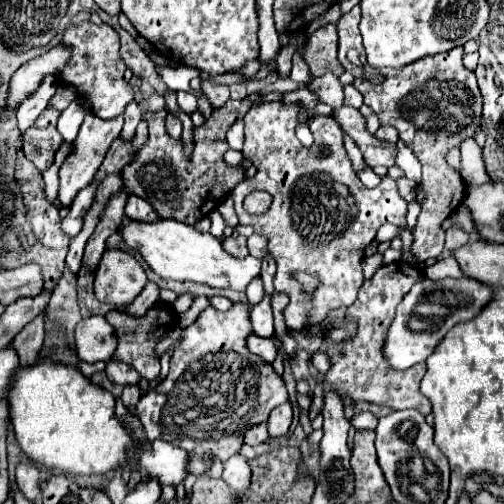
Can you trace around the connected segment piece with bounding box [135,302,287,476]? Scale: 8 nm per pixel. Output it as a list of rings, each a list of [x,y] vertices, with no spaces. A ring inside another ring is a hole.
[[[235,302],[231,310],[219,312],[213,306],[205,308],[199,318],[187,328],[185,338],[171,356],[171,368],[165,380],[161,380],[147,396],[143,396],[135,408],[137,418],[141,420],[147,440],[167,440],[183,450],[191,450],[191,472],[199,476],[203,472],[203,454],[211,450],[219,460],[229,460],[239,454],[245,438],[245,430],[255,424],[261,424],[269,418],[269,412],[287,402],[287,386],[283,378],[273,370],[271,364],[265,364],[261,356],[249,352],[245,338],[251,332],[247,328],[247,306]]]

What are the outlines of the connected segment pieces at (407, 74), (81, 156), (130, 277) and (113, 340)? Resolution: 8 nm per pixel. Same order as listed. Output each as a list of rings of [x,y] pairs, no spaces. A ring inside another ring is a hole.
[[[359,4],[351,8],[349,14],[343,14],[337,22],[339,34],[339,62],[347,72],[355,76],[353,86],[363,94],[363,104],[367,104],[379,118],[383,126],[393,126],[399,132],[399,138],[417,154],[423,164],[423,192],[425,198],[421,202],[421,214],[413,228],[413,244],[411,254],[417,260],[437,258],[443,250],[445,230],[441,228],[443,220],[461,204],[465,194],[465,182],[461,174],[447,164],[447,154],[451,148],[459,148],[463,140],[473,138],[481,128],[481,92],[477,86],[475,72],[467,70],[461,62],[463,48],[453,48],[443,54],[421,58],[407,68],[387,72],[385,80],[377,86],[369,84],[363,76],[363,68],[347,62],[347,50],[355,48],[361,58],[365,56],[361,34],[359,34]]]
[[[93,114],[85,116],[85,120],[81,124],[81,130],[79,130],[79,136],[73,142],[73,154],[65,160],[65,164],[59,170],[59,178],[61,178],[61,184],[59,184],[59,204],[61,206],[69,206],[73,202],[73,198],[77,196],[77,192],[81,188],[85,188],[93,180],[97,168],[101,166],[101,162],[105,158],[105,152],[109,150],[111,142],[119,136],[121,126],[123,126],[123,114],[113,118],[113,120],[101,120],[101,118],[93,116]]]
[[[119,248],[105,250],[99,266],[95,268],[95,296],[101,302],[125,308],[145,288],[147,276],[143,266]]]
[[[91,316],[75,326],[75,350],[83,362],[109,362],[117,348],[117,332],[103,316]]]

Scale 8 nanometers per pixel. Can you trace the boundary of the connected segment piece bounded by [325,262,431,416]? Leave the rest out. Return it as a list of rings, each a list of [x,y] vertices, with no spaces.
[[[393,262],[387,266],[381,266],[373,278],[365,280],[355,304],[347,310],[345,320],[353,320],[357,324],[357,332],[353,338],[343,340],[343,342],[333,342],[329,336],[325,336],[327,344],[327,356],[331,360],[331,368],[325,374],[327,386],[333,386],[335,392],[341,396],[349,396],[357,404],[373,404],[373,406],[387,406],[391,410],[405,410],[405,408],[415,408],[421,414],[431,412],[429,400],[419,392],[419,382],[425,376],[425,364],[407,368],[403,372],[391,370],[383,356],[381,356],[381,346],[385,340],[385,332],[389,324],[393,322],[395,308],[403,300],[405,292],[421,280],[421,270],[415,266],[409,266],[405,262]]]

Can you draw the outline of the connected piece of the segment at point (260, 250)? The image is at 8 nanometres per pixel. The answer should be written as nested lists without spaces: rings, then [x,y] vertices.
[[[253,233],[253,236],[249,236],[247,240],[247,246],[249,246],[249,254],[251,256],[257,256],[257,258],[263,258],[267,254],[267,246],[265,246],[265,238],[259,236],[259,234]]]

